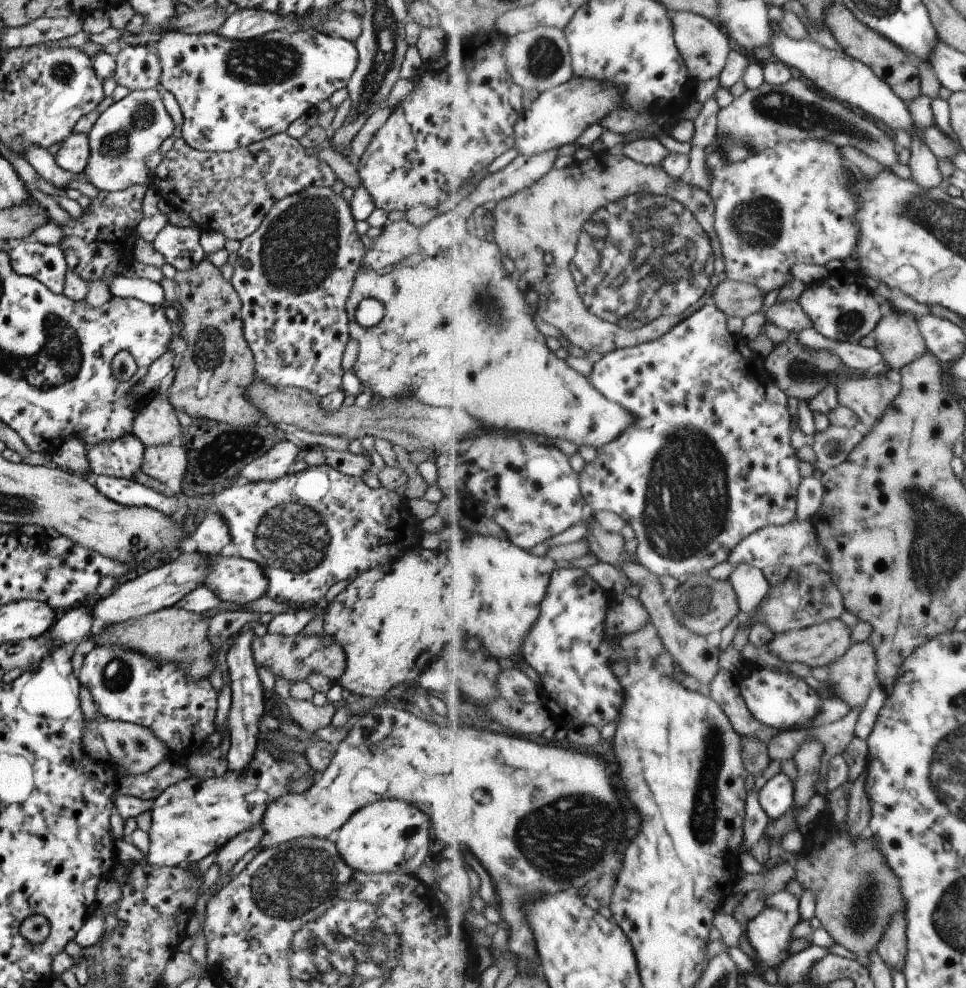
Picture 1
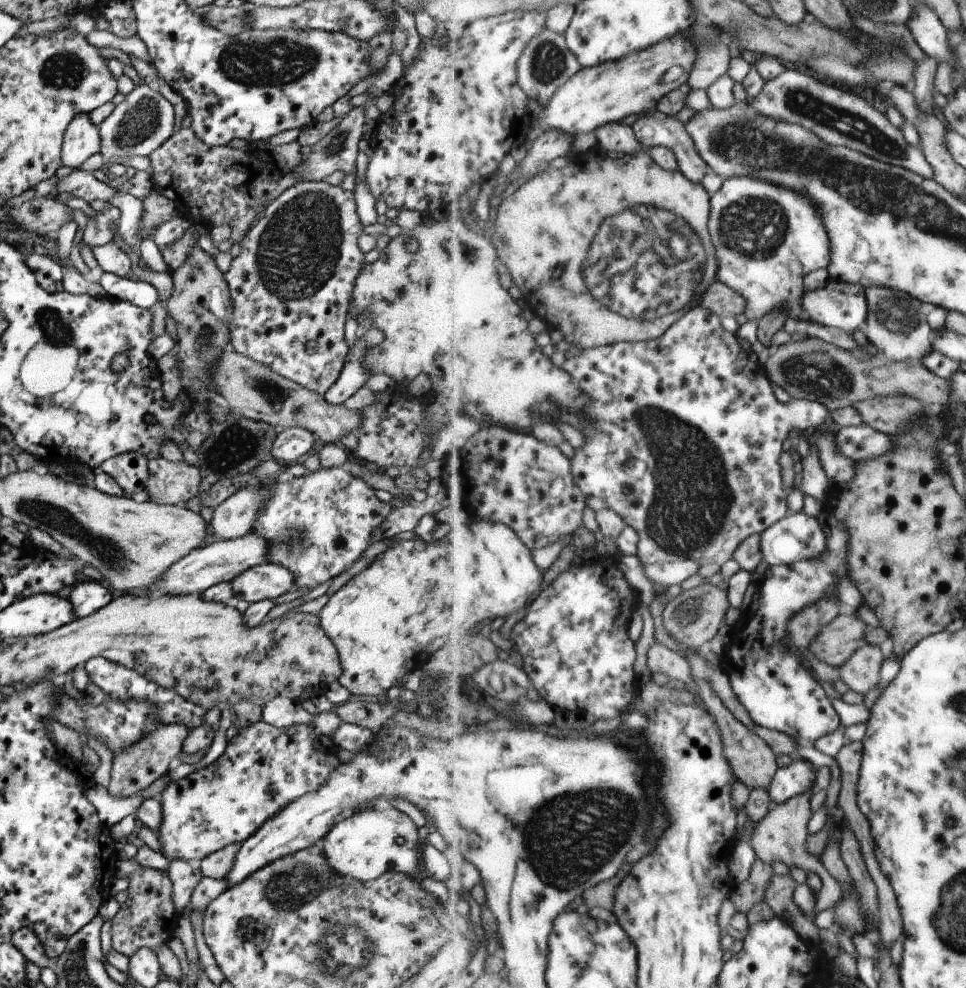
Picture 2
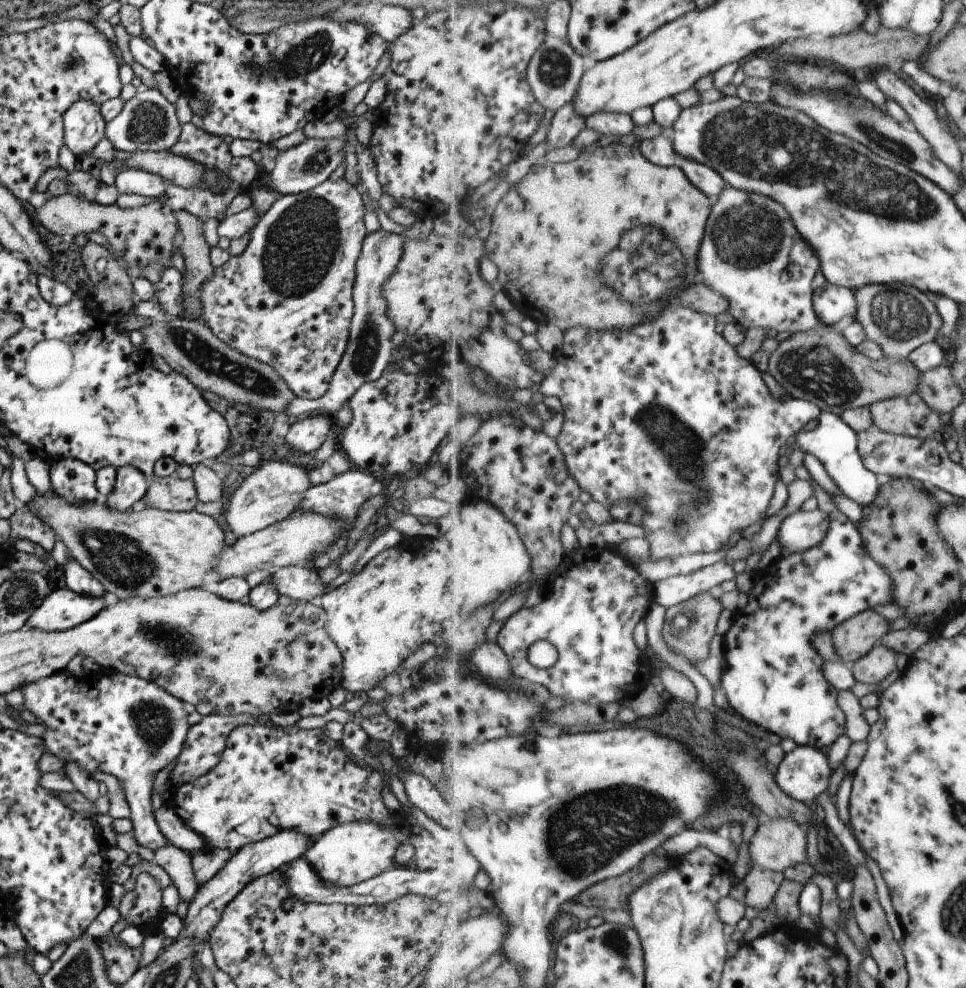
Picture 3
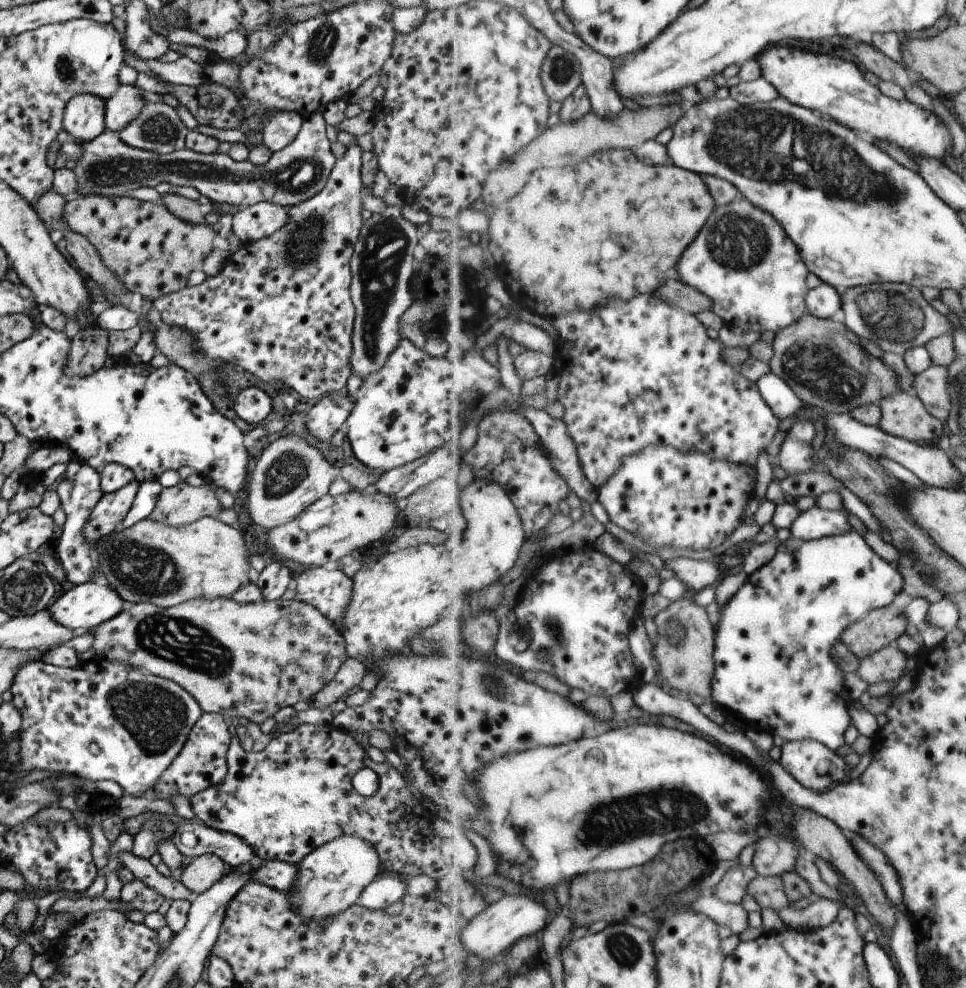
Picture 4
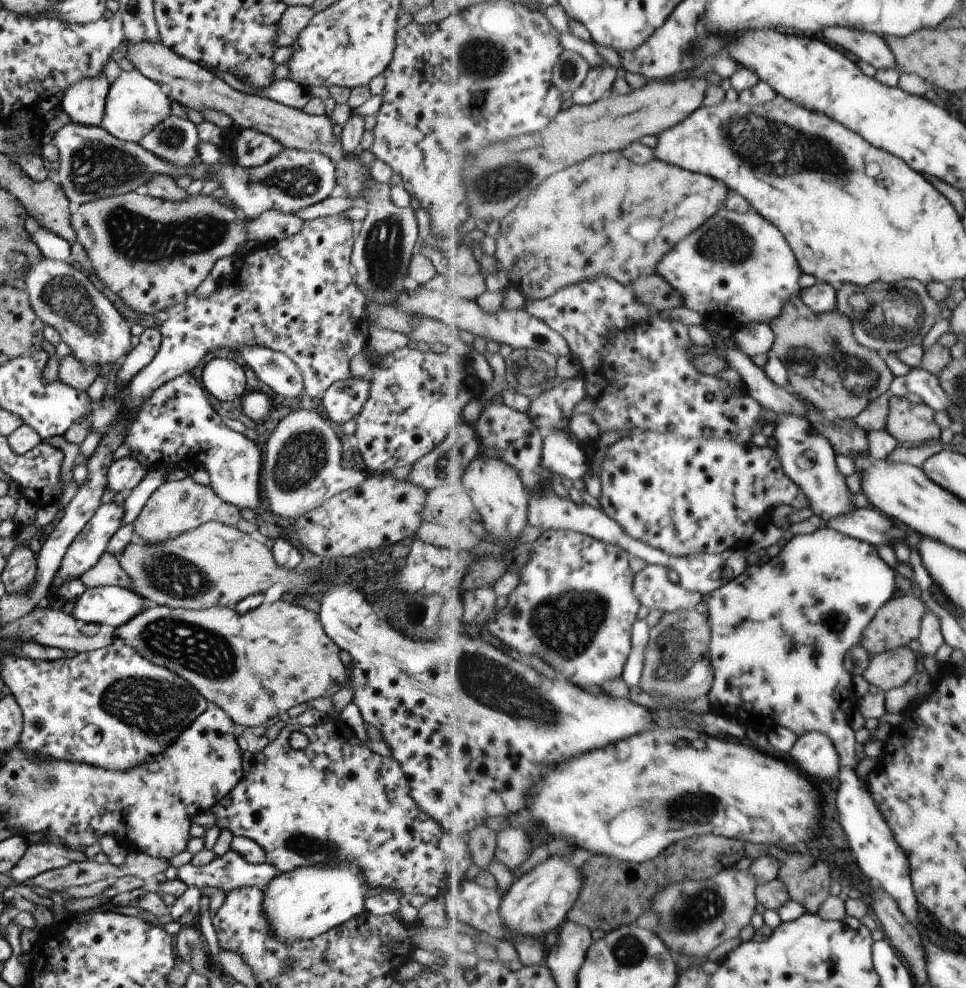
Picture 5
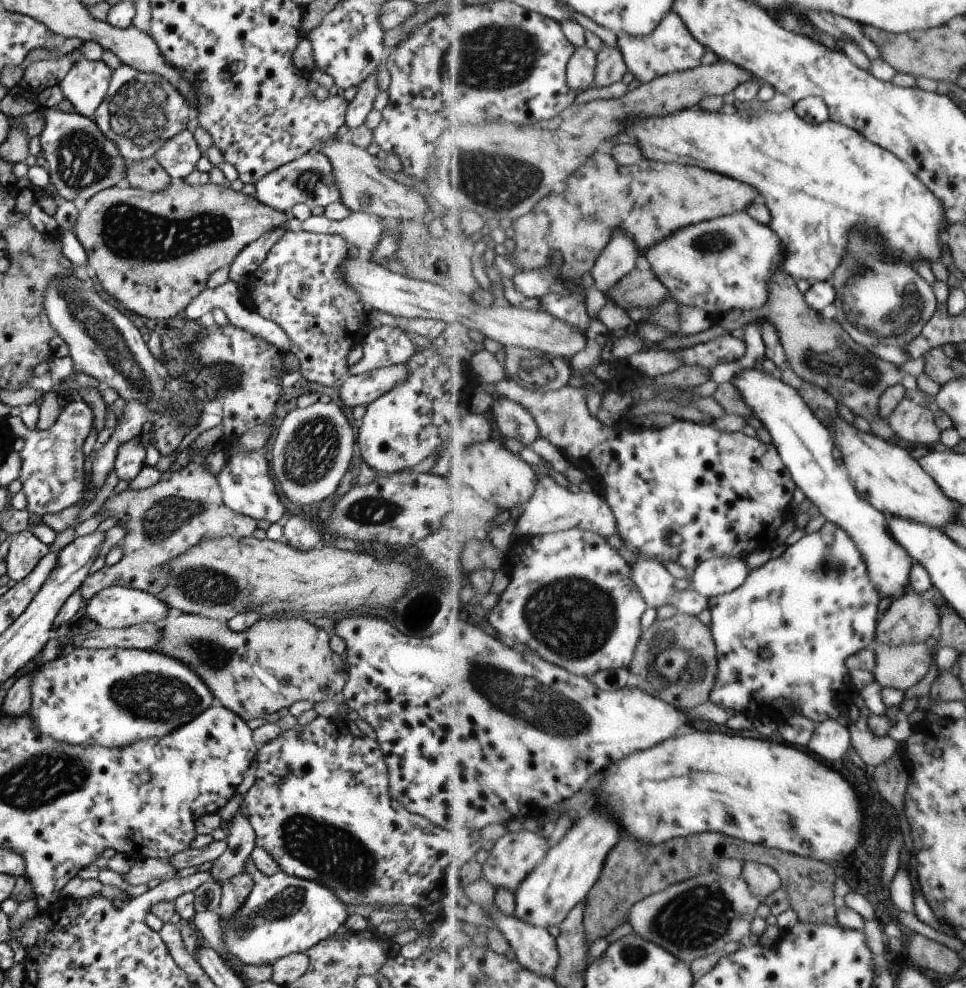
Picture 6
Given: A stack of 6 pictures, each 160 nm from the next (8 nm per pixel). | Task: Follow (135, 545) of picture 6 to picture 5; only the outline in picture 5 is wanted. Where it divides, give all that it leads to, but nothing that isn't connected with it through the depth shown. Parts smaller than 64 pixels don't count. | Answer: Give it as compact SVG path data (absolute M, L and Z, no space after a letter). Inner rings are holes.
M187 474L180 480L163 480L155 488L132 522L133 537L147 545L161 545L179 534L196 529L200 524L215 521L228 527L235 527L239 519L237 507L223 502L209 485L199 484ZM110 557L100 558L90 569L87 569L79 578L85 589L107 585L132 588L130 578L124 570Z

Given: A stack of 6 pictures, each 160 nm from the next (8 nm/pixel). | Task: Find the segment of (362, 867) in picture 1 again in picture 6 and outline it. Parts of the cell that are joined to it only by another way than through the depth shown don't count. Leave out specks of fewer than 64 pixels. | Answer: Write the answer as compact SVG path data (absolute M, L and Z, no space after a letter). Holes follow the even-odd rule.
M246 857L244 872L250 875L253 886L245 900L233 911L228 919L219 920L220 939L224 952L239 965L263 966L272 965L278 958L291 953L304 953L320 940L331 937L339 926L343 926L348 917L345 905L332 891L316 882L300 879L278 870L275 874L265 876L254 866L254 862Z

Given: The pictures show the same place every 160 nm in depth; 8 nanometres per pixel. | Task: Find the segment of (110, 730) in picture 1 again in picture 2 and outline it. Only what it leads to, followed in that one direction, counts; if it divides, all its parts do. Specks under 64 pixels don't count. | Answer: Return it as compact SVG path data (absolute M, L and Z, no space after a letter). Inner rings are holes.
M181 723L161 725L147 737L142 737L127 750L113 755L110 770L110 781L106 786L111 798L125 798L145 790L154 780L161 778L167 772L167 764L181 751L181 743L188 733L188 728Z

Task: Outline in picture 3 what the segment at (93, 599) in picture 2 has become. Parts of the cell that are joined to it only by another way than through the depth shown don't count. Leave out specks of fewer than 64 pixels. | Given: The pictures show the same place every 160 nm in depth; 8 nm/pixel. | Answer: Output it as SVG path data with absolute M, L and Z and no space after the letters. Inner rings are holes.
M67 557L67 562L61 567L66 588L82 595L103 597L104 588L90 575L73 557Z

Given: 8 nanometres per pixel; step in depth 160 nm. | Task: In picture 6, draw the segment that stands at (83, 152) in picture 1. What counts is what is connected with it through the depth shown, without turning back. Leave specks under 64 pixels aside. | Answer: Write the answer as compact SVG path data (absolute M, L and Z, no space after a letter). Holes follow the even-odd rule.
M79 55L58 85L76 112L91 118L106 93L111 73L101 59L92 61Z

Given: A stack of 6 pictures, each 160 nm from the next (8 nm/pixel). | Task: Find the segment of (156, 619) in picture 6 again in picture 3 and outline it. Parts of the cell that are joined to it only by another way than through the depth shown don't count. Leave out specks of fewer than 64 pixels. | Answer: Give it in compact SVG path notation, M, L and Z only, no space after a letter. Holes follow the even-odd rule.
M64 587L45 595L25 625L45 632L64 631L87 622L104 606L103 597L77 594Z

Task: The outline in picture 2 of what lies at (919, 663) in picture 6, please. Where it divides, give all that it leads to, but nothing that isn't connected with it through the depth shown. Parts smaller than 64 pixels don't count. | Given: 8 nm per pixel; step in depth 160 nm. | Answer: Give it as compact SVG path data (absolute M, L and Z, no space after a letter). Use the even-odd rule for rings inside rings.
M864 643L861 648L840 668L843 682L850 690L867 694L880 684L880 670L886 656L880 646Z

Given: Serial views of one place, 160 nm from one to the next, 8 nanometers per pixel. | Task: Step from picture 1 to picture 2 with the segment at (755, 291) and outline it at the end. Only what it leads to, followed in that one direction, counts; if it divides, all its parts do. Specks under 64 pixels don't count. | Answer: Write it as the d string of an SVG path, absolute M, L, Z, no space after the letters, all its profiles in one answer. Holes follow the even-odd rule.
M721 281L714 282L703 295L701 306L720 317L745 314L747 300L742 294Z

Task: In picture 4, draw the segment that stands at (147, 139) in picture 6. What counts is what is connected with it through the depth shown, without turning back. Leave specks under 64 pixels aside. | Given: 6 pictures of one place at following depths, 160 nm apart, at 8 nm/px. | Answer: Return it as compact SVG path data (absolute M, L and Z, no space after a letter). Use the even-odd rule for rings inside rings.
M118 84L116 91L104 100L104 128L109 131L123 130L146 103L140 88L130 84Z

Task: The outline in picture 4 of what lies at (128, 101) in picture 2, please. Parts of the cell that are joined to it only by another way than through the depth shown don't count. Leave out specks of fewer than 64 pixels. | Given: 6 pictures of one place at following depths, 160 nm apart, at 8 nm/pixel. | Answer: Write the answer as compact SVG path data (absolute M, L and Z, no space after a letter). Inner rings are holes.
M146 102L140 113L118 132L118 137L127 146L135 147L144 151L153 151L154 153L167 154L173 151L185 149L184 140L189 131L183 125L183 122L177 117L175 109L165 103Z

